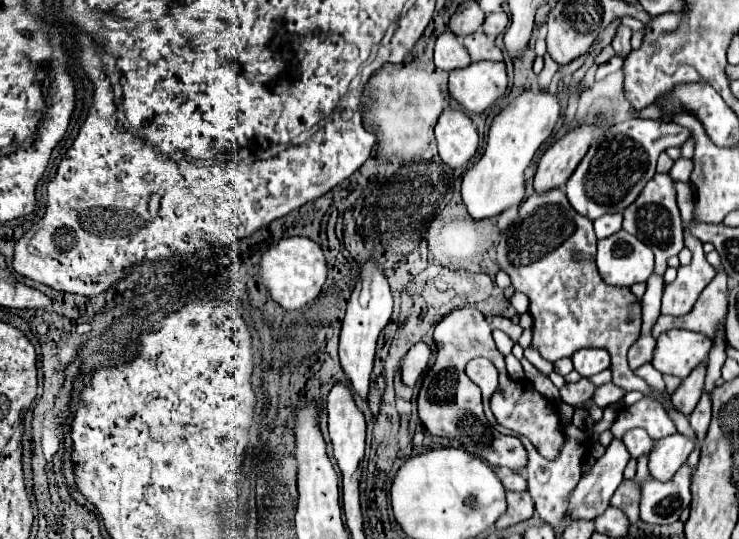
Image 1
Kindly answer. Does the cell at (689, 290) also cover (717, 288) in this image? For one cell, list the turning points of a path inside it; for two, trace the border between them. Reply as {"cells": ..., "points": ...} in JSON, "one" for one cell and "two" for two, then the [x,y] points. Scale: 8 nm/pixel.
{"cells":"two","points":[[660,314],[679,317],[691,313],[701,292],[715,277],[716,269]]}

